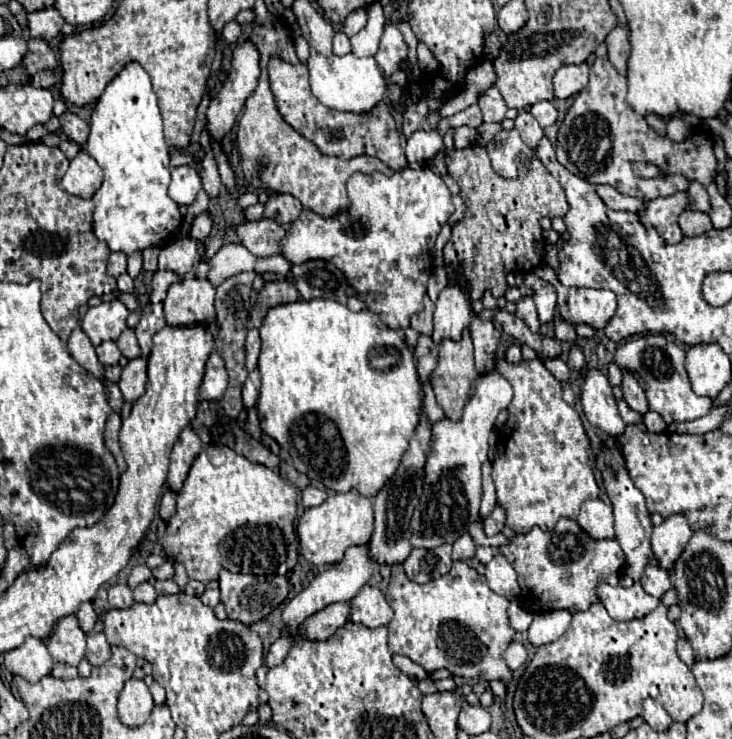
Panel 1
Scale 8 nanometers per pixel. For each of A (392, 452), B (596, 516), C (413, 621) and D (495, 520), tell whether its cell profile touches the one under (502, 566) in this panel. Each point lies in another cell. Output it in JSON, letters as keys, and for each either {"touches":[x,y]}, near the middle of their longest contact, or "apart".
{"A":"apart","B":"apart","C":{"touches":[493,590]},"D":"apart"}

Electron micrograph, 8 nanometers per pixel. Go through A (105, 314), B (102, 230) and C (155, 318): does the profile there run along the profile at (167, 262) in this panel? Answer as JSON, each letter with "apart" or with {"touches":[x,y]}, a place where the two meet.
{"A":"apart","B":{"touches":[169,242]},"C":"apart"}

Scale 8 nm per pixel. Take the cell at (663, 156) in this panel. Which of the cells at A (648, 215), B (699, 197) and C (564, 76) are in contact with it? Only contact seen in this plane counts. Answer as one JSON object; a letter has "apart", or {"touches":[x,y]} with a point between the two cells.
{"A":{"touches":[670,195]},"B":{"touches":[698,182]},"C":{"touches":[586,83]}}

